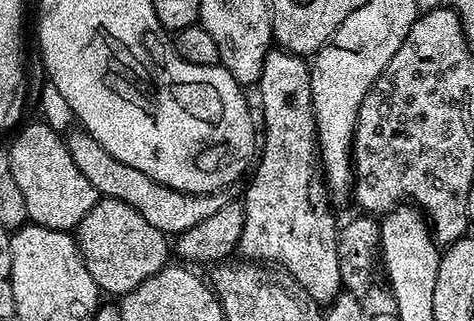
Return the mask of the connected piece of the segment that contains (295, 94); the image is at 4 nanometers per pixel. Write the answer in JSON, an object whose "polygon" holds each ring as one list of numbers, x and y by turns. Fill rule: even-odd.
{"polygon":[[272,49,264,57,264,69,262,76,257,81,256,90,258,95,262,98,262,119,260,115,260,123,266,126,266,140,261,140,260,143,260,158,257,160,256,166,253,168,250,179,250,188,245,189,244,198,241,200,242,212,244,213,244,225,240,229,240,239,236,248,237,254,246,261,261,261,266,265,277,265,281,270,285,271,287,275,291,275,296,282,298,282,308,294,310,300,319,305,329,305,338,298,340,292,343,290,343,285,340,275,340,261,338,260,338,232,340,230,339,224,334,224,334,215,330,212,330,207,326,204,326,195,328,196,327,188,324,186,321,178,314,179,314,171,316,175,316,142,317,135,314,129,314,114,312,113,312,93,310,92,310,68,307,60,301,55,293,55,291,51,283,51,281,49]]}

